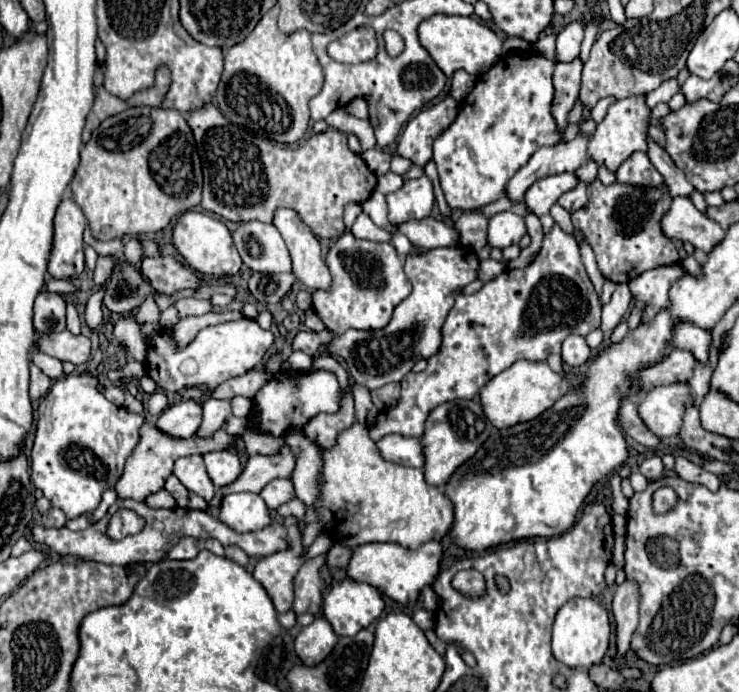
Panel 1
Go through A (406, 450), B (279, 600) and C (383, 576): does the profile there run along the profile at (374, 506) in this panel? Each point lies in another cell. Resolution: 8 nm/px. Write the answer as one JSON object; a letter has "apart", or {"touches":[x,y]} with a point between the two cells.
{"A":{"touches":[393,461]},"B":{"touches":[329,536]},"C":{"touches":[398,543]}}

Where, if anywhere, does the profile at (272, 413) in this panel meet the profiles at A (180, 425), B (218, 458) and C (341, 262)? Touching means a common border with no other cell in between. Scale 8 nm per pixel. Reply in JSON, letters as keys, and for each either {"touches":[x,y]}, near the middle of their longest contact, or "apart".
{"A":"apart","B":"apart","C":"apart"}

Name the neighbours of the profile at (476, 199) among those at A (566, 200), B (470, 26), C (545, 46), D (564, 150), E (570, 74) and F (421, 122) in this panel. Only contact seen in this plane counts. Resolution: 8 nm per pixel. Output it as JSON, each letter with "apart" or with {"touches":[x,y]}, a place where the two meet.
{"A":"apart","B":{"touches":[490,68]},"C":{"touches":[544,56]},"D":{"touches":[528,160]},"E":{"touches":[552,100]},"F":{"touches":[444,130]}}

